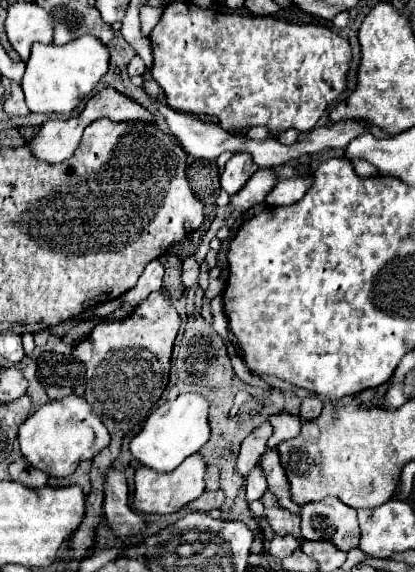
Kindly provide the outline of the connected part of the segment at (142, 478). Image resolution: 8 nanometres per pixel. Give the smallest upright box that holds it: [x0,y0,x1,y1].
[133,454,207,514]

